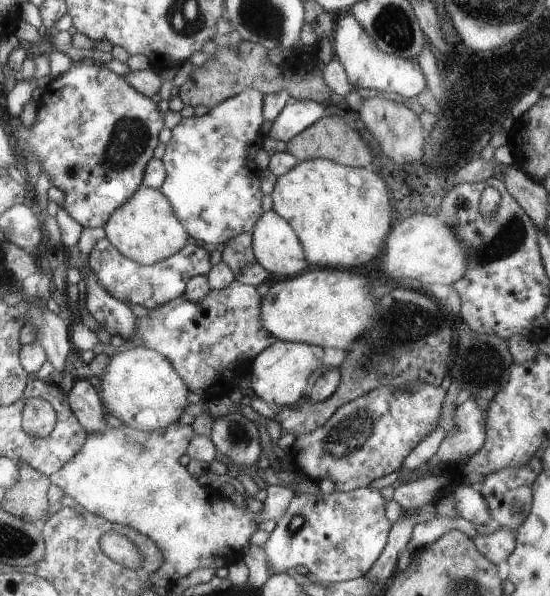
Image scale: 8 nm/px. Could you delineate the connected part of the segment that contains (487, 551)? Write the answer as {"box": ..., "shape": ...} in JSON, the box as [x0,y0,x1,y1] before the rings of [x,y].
{"box":[474,529,516,565],"shape":[[[494,529],[489,535],[477,534],[474,539],[477,549],[497,565],[507,560],[516,548],[516,534],[513,530]]]}

